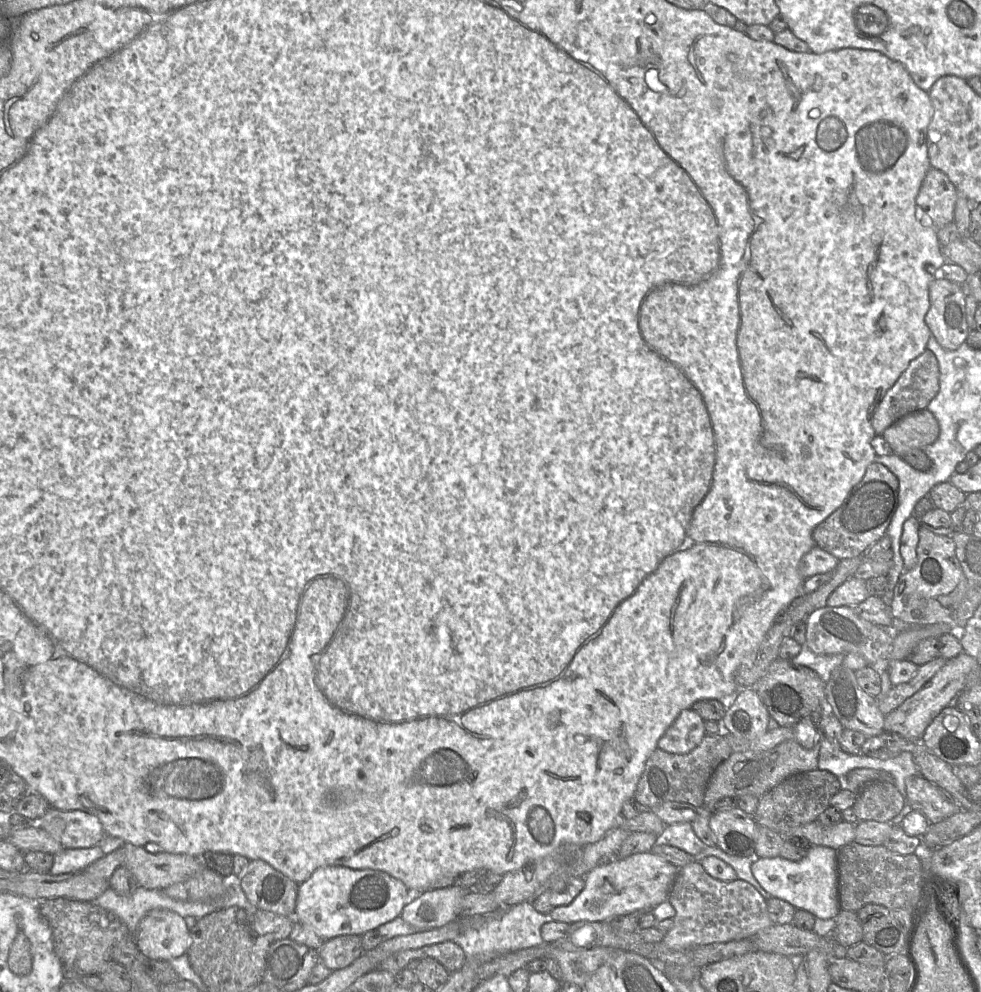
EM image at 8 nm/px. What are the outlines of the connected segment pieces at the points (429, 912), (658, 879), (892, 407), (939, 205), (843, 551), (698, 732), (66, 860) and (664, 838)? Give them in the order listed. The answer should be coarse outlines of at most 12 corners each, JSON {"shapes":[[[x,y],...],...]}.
{"shapes":[[[455,884],[425,890],[401,917],[417,931],[461,919],[467,891]],[[651,851],[601,864],[552,920],[607,921],[668,900],[679,868]],[[926,348],[876,408],[876,435],[927,408],[940,388],[939,363]],[[931,167],[916,204],[942,227],[954,220],[958,191]],[[868,465],[813,531],[815,546],[854,558],[886,535],[899,480]],[[684,709],[658,740],[675,754],[691,752],[706,735],[704,721]],[[99,845],[63,849],[49,873],[81,872],[104,855]],[[689,822],[667,825],[656,845],[693,856],[707,847]]]}

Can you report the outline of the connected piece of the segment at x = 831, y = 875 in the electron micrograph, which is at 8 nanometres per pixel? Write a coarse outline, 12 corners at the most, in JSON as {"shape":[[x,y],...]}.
{"shape":[[837,850],[751,866],[772,897],[816,918],[840,912]]}

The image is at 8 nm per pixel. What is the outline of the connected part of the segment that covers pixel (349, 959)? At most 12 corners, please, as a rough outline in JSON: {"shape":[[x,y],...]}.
{"shape":[[360,935],[325,940],[320,961],[332,971],[363,954]]}

